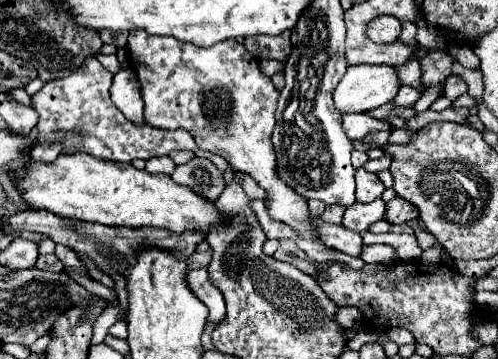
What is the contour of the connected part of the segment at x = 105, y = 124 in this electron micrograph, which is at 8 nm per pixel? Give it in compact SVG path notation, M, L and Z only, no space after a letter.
M95 56L85 58L81 68L67 78L47 82L37 94L31 96L31 106L39 114L37 138L43 138L43 146L31 150L33 160L53 162L59 154L87 152L97 158L113 162L131 162L135 158L149 160L153 156L165 156L173 150L191 150L195 156L209 158L219 170L227 168L225 158L199 148L191 134L185 130L159 130L153 126L135 126L113 104L109 96L113 74L105 70Z

